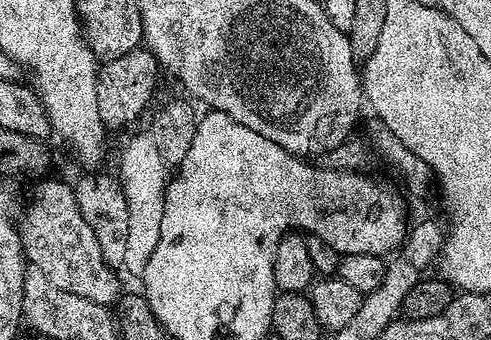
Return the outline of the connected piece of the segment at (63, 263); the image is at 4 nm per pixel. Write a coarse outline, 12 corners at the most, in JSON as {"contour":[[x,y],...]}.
{"contour":[[46,181],[20,217],[33,268],[80,299],[113,306],[100,255],[74,190]]}

